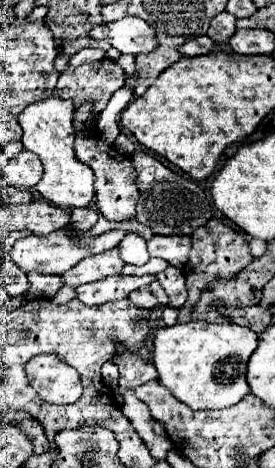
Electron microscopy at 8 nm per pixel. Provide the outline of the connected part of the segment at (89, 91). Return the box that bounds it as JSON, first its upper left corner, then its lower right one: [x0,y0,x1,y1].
[58,59,126,113]

